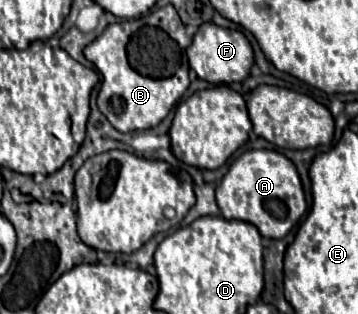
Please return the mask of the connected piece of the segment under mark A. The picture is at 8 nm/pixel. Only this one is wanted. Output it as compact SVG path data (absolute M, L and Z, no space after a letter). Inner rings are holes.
M275 150L243 152L223 176L215 196L225 220L249 222L257 226L265 238L283 238L307 210L301 180L293 162Z

